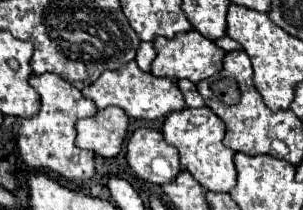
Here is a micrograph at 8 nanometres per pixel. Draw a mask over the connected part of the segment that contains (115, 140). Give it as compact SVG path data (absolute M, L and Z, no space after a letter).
M104 108L94 116L76 122L76 146L84 150L92 150L98 156L112 158L120 152L122 142L128 134L128 116L122 108Z

